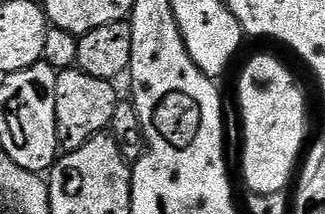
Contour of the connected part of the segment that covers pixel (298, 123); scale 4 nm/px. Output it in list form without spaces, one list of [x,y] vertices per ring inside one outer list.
[[[252,57],[245,63],[240,73],[240,121],[244,124],[247,192],[262,195],[285,192],[289,188],[287,185],[293,184],[298,162],[306,149],[304,93],[296,86],[291,71],[278,58]]]

